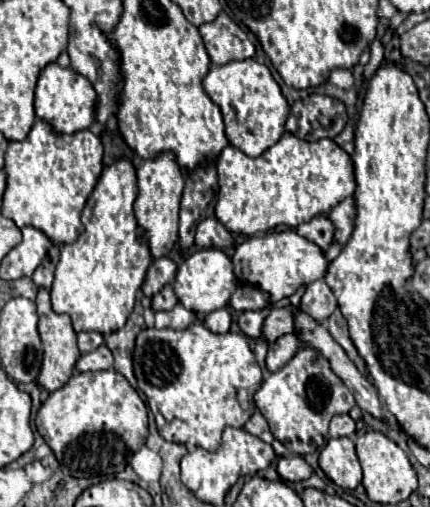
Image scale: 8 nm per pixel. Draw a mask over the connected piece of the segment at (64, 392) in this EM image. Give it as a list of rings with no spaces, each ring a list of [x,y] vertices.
[[[109,368],[103,372],[81,372],[71,376],[71,380],[55,390],[39,408],[35,416],[37,432],[53,450],[61,468],[77,478],[113,478],[117,472],[125,470],[133,452],[145,444],[147,430],[147,408],[137,390],[121,376],[117,370]]]

